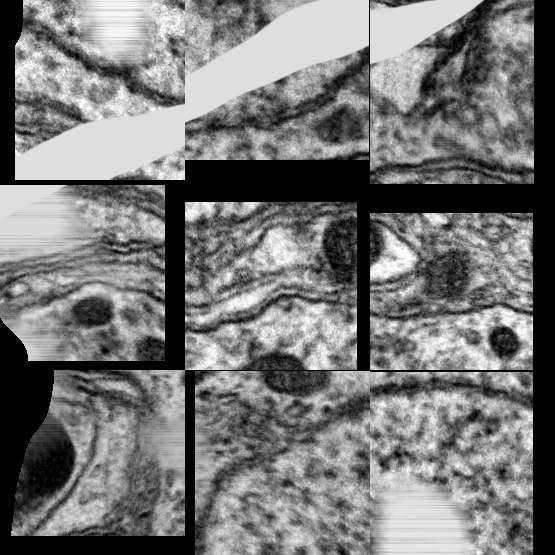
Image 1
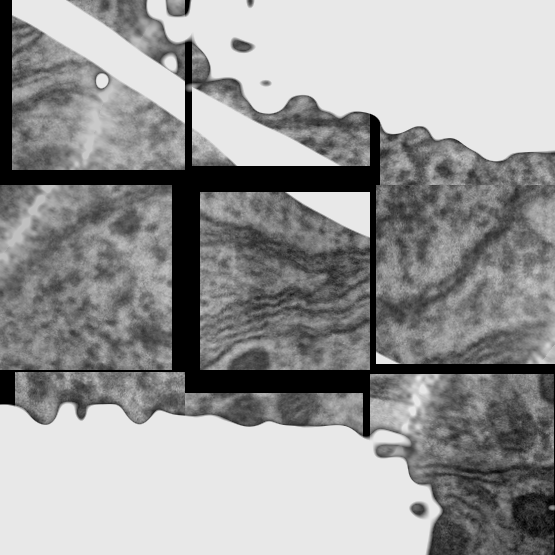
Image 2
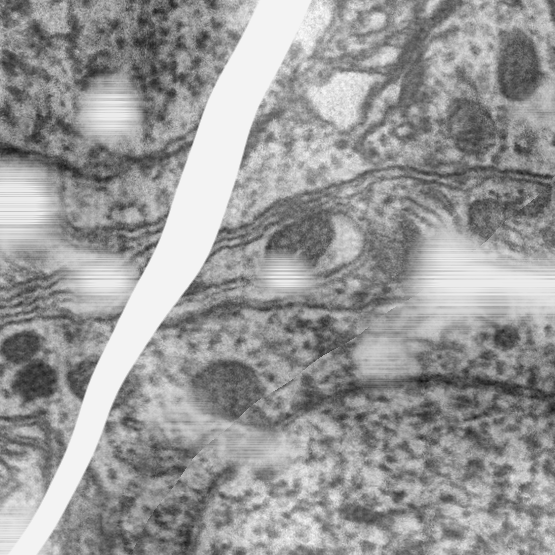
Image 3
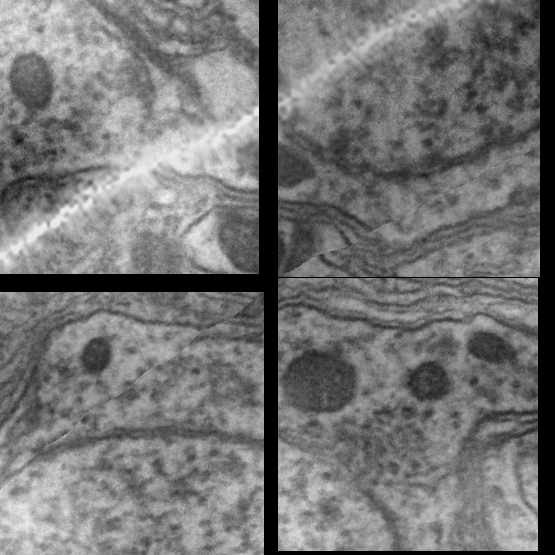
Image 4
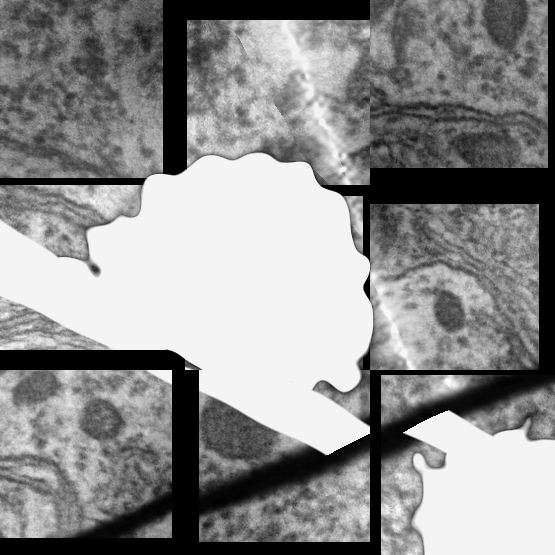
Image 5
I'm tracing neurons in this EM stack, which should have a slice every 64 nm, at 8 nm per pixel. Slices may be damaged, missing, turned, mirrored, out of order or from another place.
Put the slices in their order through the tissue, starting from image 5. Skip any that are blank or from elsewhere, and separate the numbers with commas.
5, 4, 1, 2, 3

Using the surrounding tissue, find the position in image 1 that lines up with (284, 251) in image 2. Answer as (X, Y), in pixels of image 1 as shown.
(140, 194)

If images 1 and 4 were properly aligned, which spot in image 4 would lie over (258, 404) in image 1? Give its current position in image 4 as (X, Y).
(353, 424)

